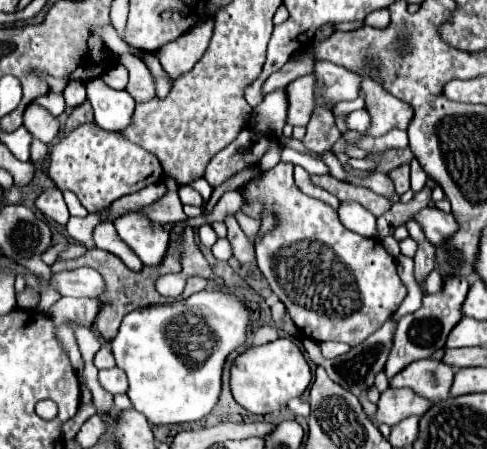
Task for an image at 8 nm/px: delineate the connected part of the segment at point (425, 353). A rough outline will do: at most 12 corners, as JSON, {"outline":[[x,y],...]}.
{"outline":[[446,278],[416,312],[400,318],[384,368],[408,364],[444,348],[462,318],[470,284]]}

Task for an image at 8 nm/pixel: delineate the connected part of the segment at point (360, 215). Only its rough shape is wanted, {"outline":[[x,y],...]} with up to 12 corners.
{"outline":[[340,204],[340,222],[360,234],[378,238],[376,218],[360,204]]}

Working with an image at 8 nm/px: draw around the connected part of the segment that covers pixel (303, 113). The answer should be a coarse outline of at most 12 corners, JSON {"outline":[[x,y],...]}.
{"outline":[[314,74],[288,84],[288,124],[306,126],[316,100]]}

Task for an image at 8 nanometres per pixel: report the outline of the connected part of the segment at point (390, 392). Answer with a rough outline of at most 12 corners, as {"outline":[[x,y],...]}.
{"outline":[[388,388],[374,424],[422,418],[430,400],[410,388]]}

